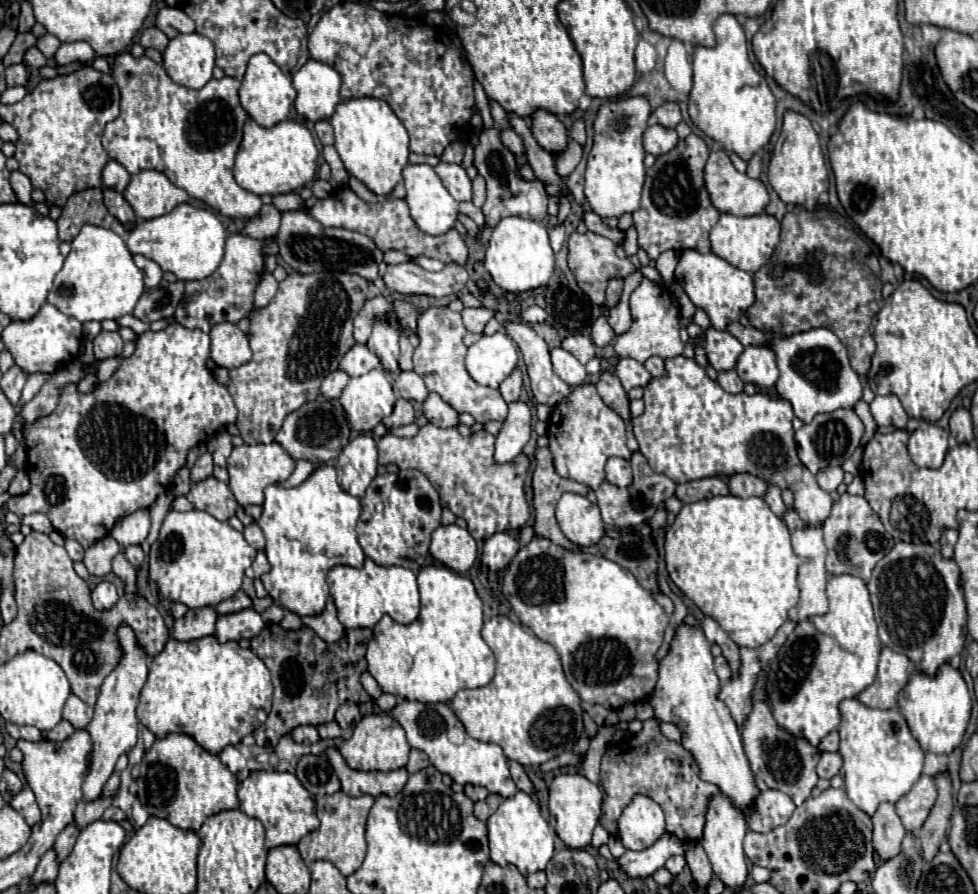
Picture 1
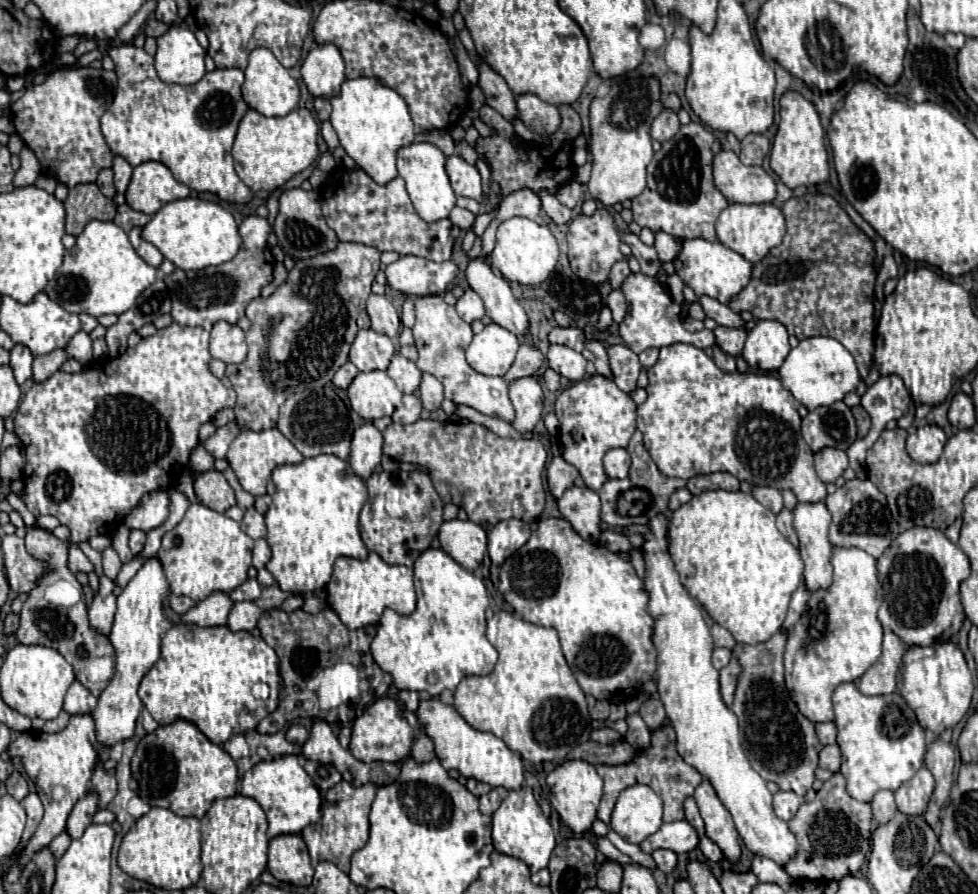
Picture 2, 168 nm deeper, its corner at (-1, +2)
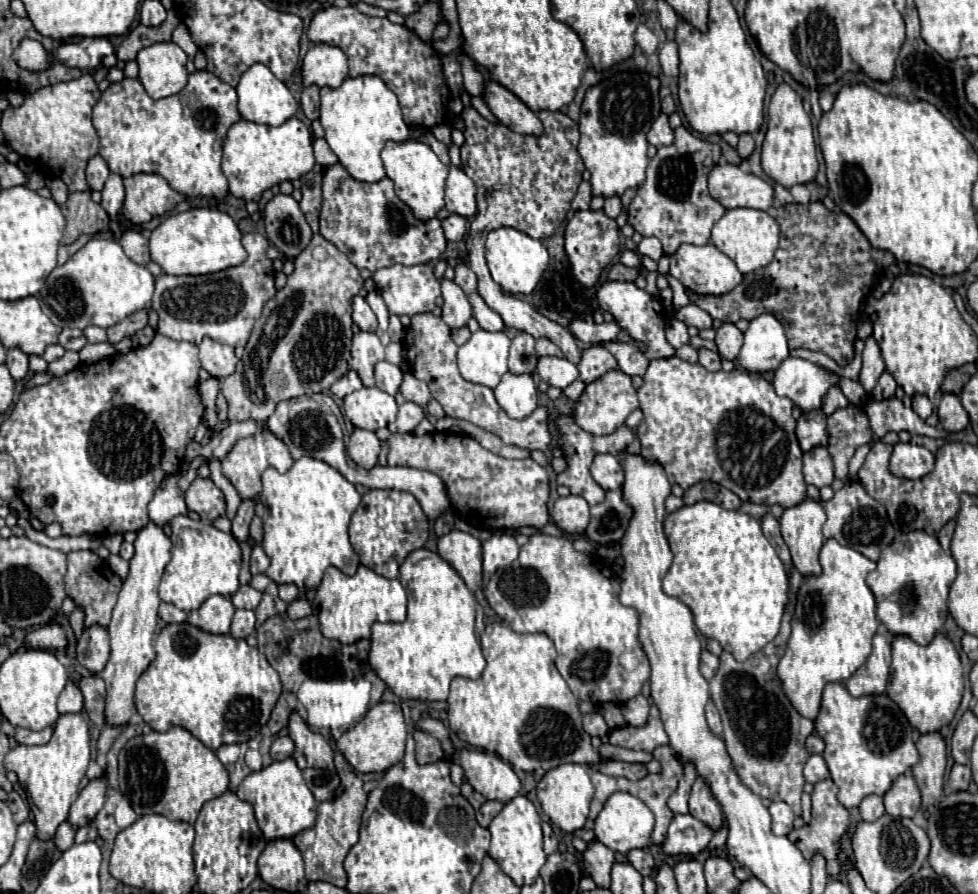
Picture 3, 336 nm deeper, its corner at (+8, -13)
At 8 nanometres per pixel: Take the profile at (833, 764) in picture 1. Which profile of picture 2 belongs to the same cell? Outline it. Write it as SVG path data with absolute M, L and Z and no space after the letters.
M826 745L820 751L820 767L828 771L838 771L840 769L840 749L838 745Z

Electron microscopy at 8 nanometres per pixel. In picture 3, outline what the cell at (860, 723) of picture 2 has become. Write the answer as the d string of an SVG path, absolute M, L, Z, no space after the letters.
M827 684L815 730L825 740L823 758L833 782L839 786L837 798L847 810L857 808L865 796L883 796L919 760L915 730L899 706L885 694L853 698L843 684Z

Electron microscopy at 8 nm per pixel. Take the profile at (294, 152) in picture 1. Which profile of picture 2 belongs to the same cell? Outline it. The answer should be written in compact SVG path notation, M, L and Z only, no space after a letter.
M248 109L238 125L232 147L236 173L252 191L274 191L318 159L320 151L316 141L318 123L308 109L294 109L284 117L264 117L258 111Z

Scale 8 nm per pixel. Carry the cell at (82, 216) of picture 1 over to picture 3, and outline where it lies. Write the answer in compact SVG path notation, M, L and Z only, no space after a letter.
M73 192L61 206L67 220L61 244L73 244L81 234L95 234L109 228L109 214L91 200L91 192Z

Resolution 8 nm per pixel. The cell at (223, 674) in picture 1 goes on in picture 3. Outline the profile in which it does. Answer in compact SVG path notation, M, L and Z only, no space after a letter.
M187 622L167 624L155 638L155 652L155 660L137 680L135 690L135 708L143 716L145 724L149 724L155 732L167 732L171 726L181 726L211 750L217 750L221 744L249 742L261 726L267 724L269 714L281 696L279 674L267 662L265 654L247 646L245 640L235 640L229 634L215 636Z

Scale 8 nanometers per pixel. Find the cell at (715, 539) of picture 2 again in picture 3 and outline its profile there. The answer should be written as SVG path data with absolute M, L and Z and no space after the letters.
M697 502L667 514L665 536L673 552L673 564L663 580L663 590L691 608L695 626L703 636L717 640L735 660L747 660L777 636L785 604L789 602L789 582L781 558L761 532L759 520L739 510L725 510L713 502Z

